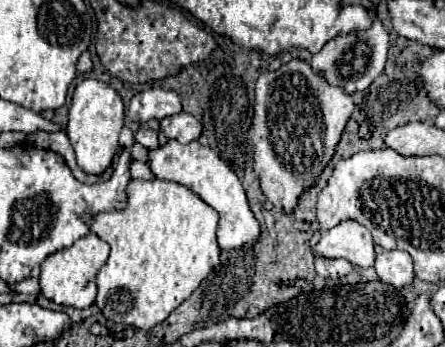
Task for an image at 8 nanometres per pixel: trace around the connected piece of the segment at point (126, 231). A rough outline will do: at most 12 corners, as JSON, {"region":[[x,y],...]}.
{"region":[[132,180],[84,222],[112,248],[96,306],[162,324],[220,264],[218,212]]}

